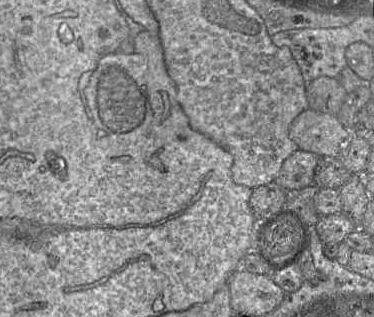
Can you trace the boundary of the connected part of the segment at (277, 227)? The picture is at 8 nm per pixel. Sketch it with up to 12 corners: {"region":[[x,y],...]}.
{"region":[[284,210],[265,221],[259,252],[274,265],[302,245],[302,221]]}

